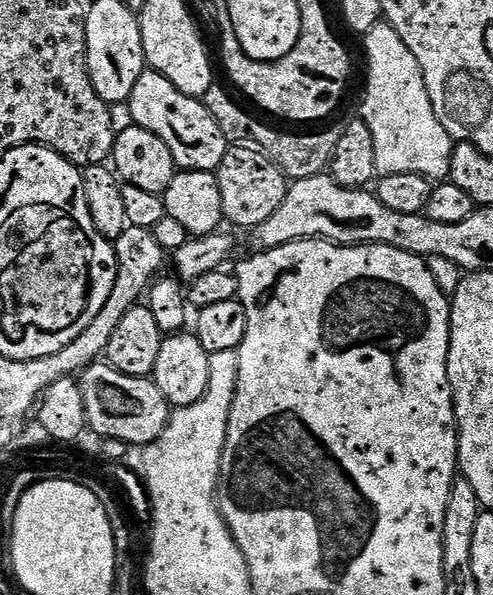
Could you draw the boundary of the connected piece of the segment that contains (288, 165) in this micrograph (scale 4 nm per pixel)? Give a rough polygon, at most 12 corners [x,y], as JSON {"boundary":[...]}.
{"boundary":[[213,83],[203,97],[229,143],[267,153],[292,181],[331,166],[341,130],[283,133]]}

